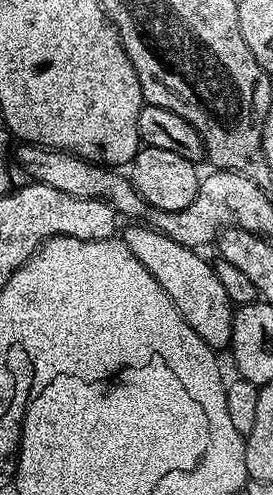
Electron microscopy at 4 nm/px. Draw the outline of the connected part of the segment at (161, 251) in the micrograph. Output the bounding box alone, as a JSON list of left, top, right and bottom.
[122,222,234,350]

